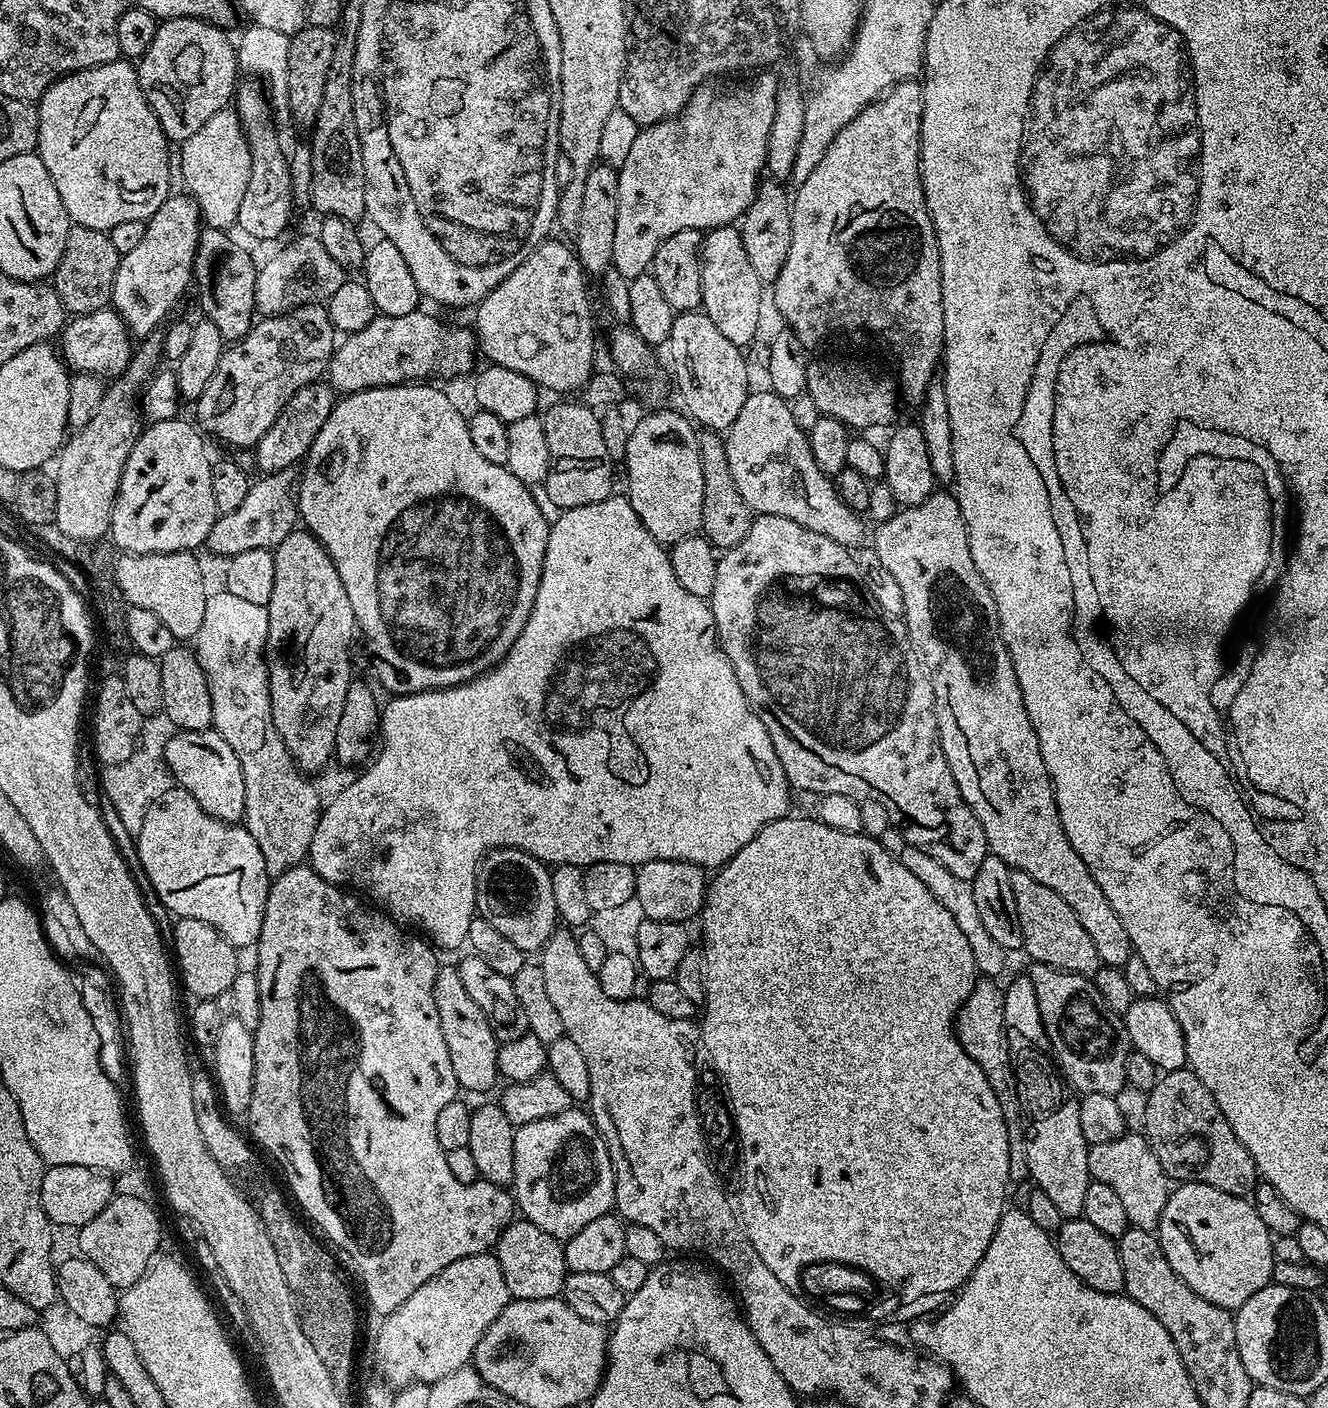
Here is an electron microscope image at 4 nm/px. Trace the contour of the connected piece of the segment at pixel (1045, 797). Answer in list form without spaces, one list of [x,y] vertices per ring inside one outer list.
[[[948,490],[933,491],[932,495],[926,498],[926,502],[909,508],[901,507],[888,521],[877,523],[874,529],[876,529],[876,541],[874,541],[876,553],[879,560],[886,566],[886,570],[890,570],[890,574],[894,574],[894,578],[898,581],[898,587],[902,590],[902,602],[904,603],[902,619],[908,627],[908,636],[912,640],[912,645],[915,646],[922,657],[928,680],[932,684],[934,706],[936,707],[936,725],[940,735],[942,754],[950,766],[950,774],[954,774],[954,782],[958,782],[958,790],[962,794],[962,798],[970,806],[970,810],[974,810],[978,822],[982,822],[982,830],[986,834],[989,853],[1002,858],[1002,862],[1006,862],[1009,868],[1030,874],[1030,878],[1042,882],[1042,886],[1050,886],[1050,890],[1054,890],[1054,894],[1058,894],[1058,898],[1062,898],[1062,902],[1066,902],[1066,906],[1070,906],[1070,910],[1074,910],[1074,914],[1078,914],[1078,922],[1082,922],[1086,934],[1090,934],[1090,942],[1094,942],[1094,950],[1098,950],[1098,958],[1101,964],[1123,968],[1124,963],[1134,955],[1130,934],[1126,934],[1126,926],[1122,926],[1122,918],[1118,918],[1118,914],[1114,914],[1114,906],[1110,906],[1106,894],[1102,894],[1102,886],[1098,886],[1098,882],[1094,882],[1094,874],[1090,874],[1090,870],[1086,866],[1086,862],[1082,862],[1078,850],[1074,850],[1074,846],[1070,846],[1070,838],[1066,838],[1066,830],[1062,830],[1062,822],[1056,805],[1056,795],[1052,789],[1052,779],[1046,770],[1046,762],[1042,762],[1042,754],[1038,746],[1038,734],[1034,734],[1030,714],[1026,714],[1026,702],[1022,702],[1022,686],[1018,686],[1018,678],[1014,674],[1014,666],[1008,653],[1008,647],[1004,645],[1004,638],[1000,635],[998,610],[994,606],[994,594],[990,594],[990,586],[986,586],[982,574],[978,574],[978,566],[974,562],[972,551],[968,545],[968,527],[962,518],[960,504],[955,495]]]

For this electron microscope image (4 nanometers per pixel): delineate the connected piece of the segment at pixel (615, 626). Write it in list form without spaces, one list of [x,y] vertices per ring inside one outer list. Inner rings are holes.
[[[619,494],[610,495],[602,502],[594,502],[590,506],[563,509],[561,518],[550,525],[548,529],[548,545],[546,546],[544,565],[542,566],[542,578],[538,582],[538,594],[534,598],[530,618],[526,622],[526,626],[522,626],[522,634],[518,634],[514,646],[510,646],[508,653],[495,668],[453,688],[435,688],[429,692],[412,692],[408,696],[393,695],[389,700],[392,701],[389,704],[385,703],[380,713],[380,726],[378,729],[380,748],[378,744],[378,751],[375,753],[374,759],[363,769],[365,772],[353,784],[346,785],[329,804],[327,801],[323,805],[313,841],[310,842],[307,852],[307,859],[310,861],[310,867],[323,880],[331,884],[347,886],[360,894],[369,892],[373,896],[373,898],[371,897],[373,901],[381,900],[381,902],[376,902],[383,905],[387,915],[391,916],[393,920],[401,925],[411,926],[413,929],[421,928],[421,930],[416,930],[423,933],[440,950],[443,950],[443,948],[456,948],[459,944],[463,945],[467,941],[470,922],[477,915],[476,869],[480,867],[480,861],[483,860],[484,855],[494,848],[520,848],[523,852],[530,853],[534,858],[543,860],[549,866],[558,864],[587,866],[594,862],[626,862],[633,866],[639,866],[655,860],[685,860],[691,864],[697,864],[699,868],[705,870],[719,870],[730,862],[730,858],[734,858],[734,854],[738,854],[738,850],[742,850],[742,846],[746,846],[746,842],[750,842],[750,838],[754,838],[754,834],[758,834],[762,830],[762,826],[789,815],[791,809],[788,807],[792,804],[793,789],[790,787],[786,774],[782,770],[782,762],[778,762],[778,754],[774,754],[774,742],[770,742],[770,734],[766,734],[766,726],[762,726],[758,714],[750,706],[750,702],[746,702],[746,694],[742,694],[742,686],[738,686],[738,678],[734,674],[726,654],[720,648],[720,642],[716,639],[714,614],[709,601],[703,596],[695,596],[687,592],[687,590],[682,590],[682,585],[678,583],[678,578],[674,578],[674,570],[670,566],[670,558],[665,545],[652,537],[650,530],[646,530],[646,526],[642,526],[638,514],[634,514],[634,506],[628,501],[627,495],[624,494],[620,494],[620,496]]]

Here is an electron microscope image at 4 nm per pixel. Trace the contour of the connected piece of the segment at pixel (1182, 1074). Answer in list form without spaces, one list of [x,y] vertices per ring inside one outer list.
[[[1185,1066],[1173,1072],[1163,1073],[1147,1093],[1148,1101],[1144,1104],[1143,1135],[1148,1145],[1154,1150],[1158,1162],[1162,1162],[1162,1170],[1172,1182],[1202,1182],[1206,1186],[1214,1186],[1214,1190],[1222,1190],[1226,1194],[1247,1197],[1258,1183],[1258,1173],[1254,1158],[1250,1158],[1250,1150],[1238,1142],[1238,1134],[1226,1122],[1226,1114],[1214,1102],[1214,1094],[1202,1086],[1202,1078]]]

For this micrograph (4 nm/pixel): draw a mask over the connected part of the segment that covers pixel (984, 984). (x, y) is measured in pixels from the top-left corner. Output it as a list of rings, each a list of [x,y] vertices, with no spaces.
[[[982,978],[972,990],[965,995],[965,1002],[958,1014],[956,1024],[954,1023],[954,1031],[956,1039],[970,1058],[977,1062],[978,1066],[982,1066],[983,1074],[986,1080],[990,1082],[991,1089],[994,1090],[994,1096],[998,1100],[998,1104],[1002,1109],[1003,1121],[1006,1122],[1007,1134],[1019,1132],[1019,1123],[1022,1120],[1022,1111],[1018,1108],[1018,1100],[1015,1097],[1015,1091],[1011,1085],[1014,1074],[1012,1062],[1014,1059],[1013,1052],[1010,1052],[1010,1034],[1004,1025],[1005,1020],[1005,996],[1001,985],[996,985],[996,982],[990,978]]]

